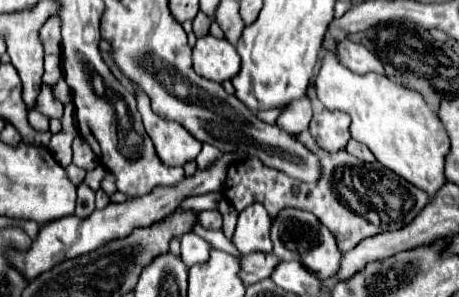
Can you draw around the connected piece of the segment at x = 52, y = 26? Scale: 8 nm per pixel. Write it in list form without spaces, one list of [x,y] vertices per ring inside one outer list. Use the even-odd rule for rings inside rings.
[[[48,21],[42,27],[42,43],[48,55],[60,55],[60,45],[62,45],[62,35],[60,35],[60,23],[56,21]]]

